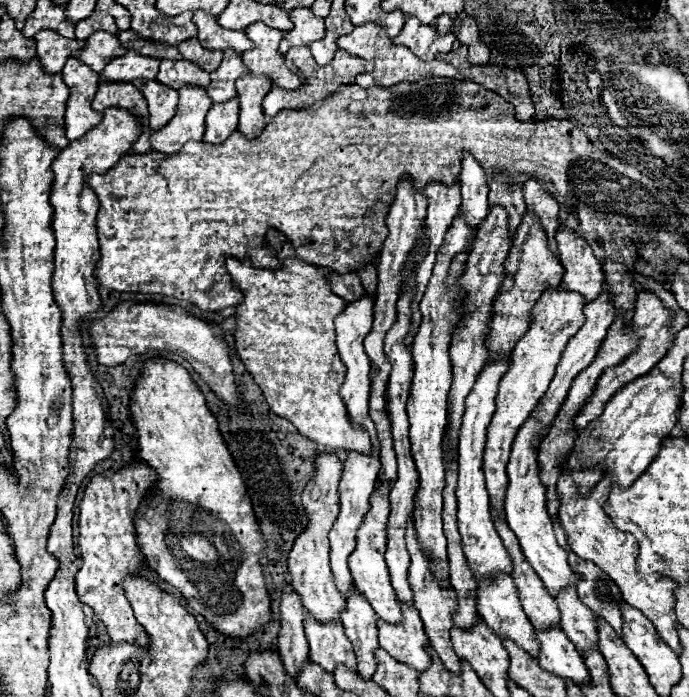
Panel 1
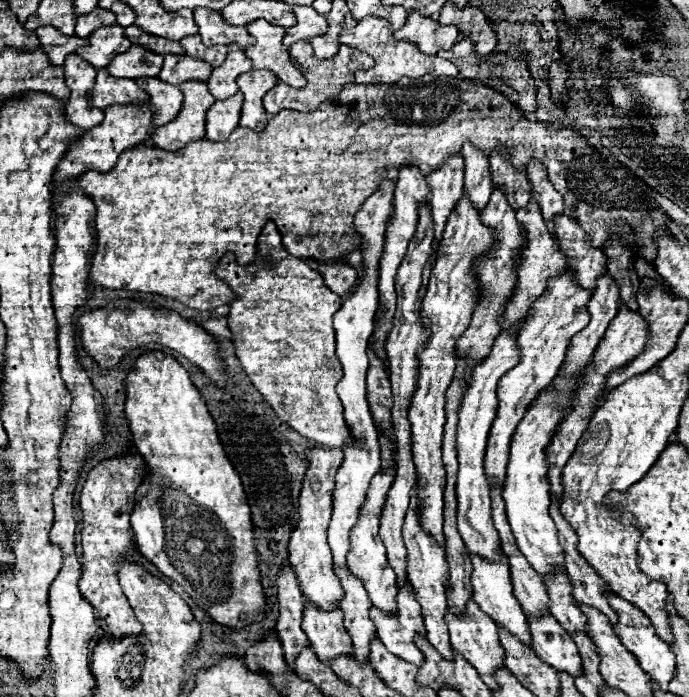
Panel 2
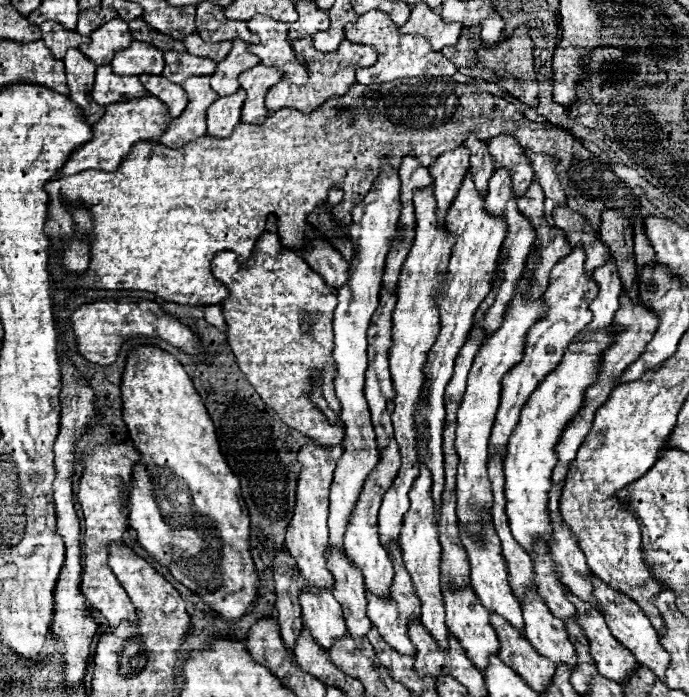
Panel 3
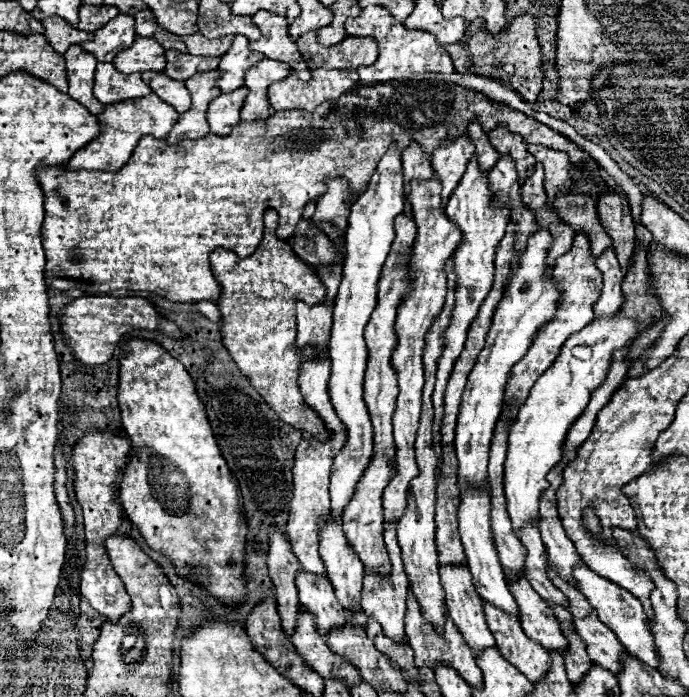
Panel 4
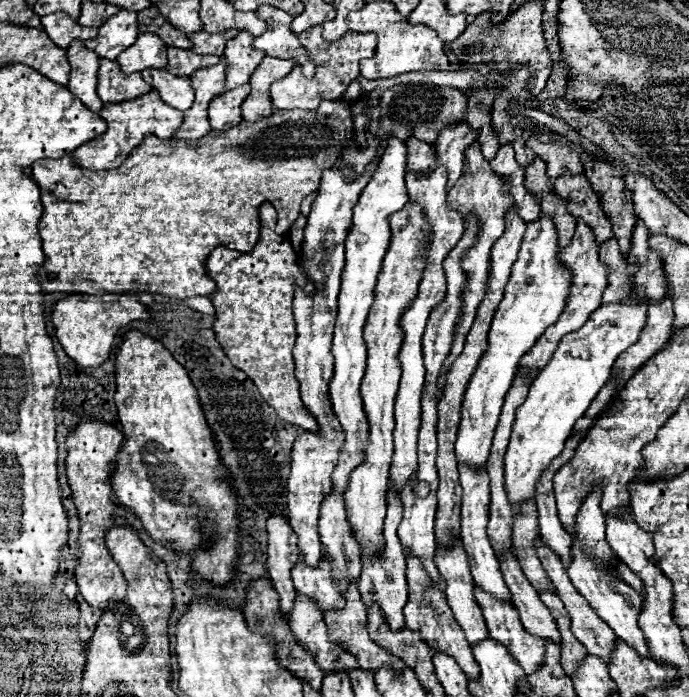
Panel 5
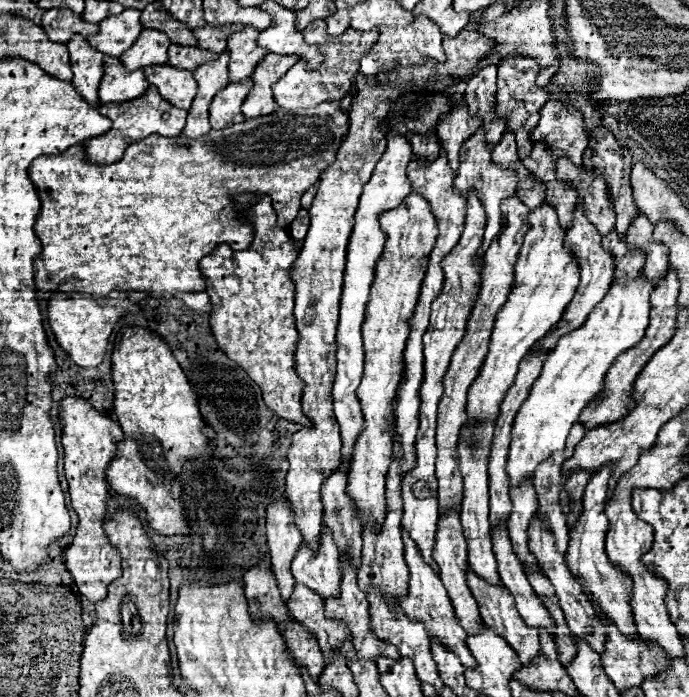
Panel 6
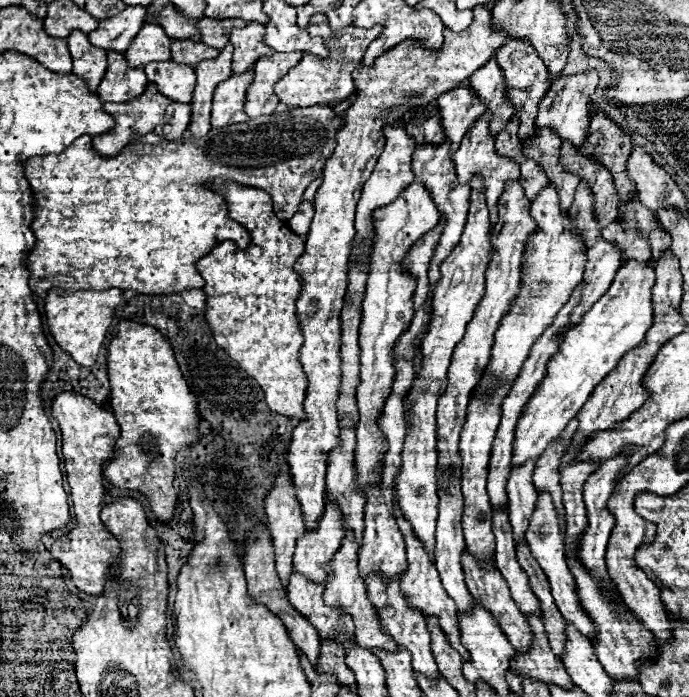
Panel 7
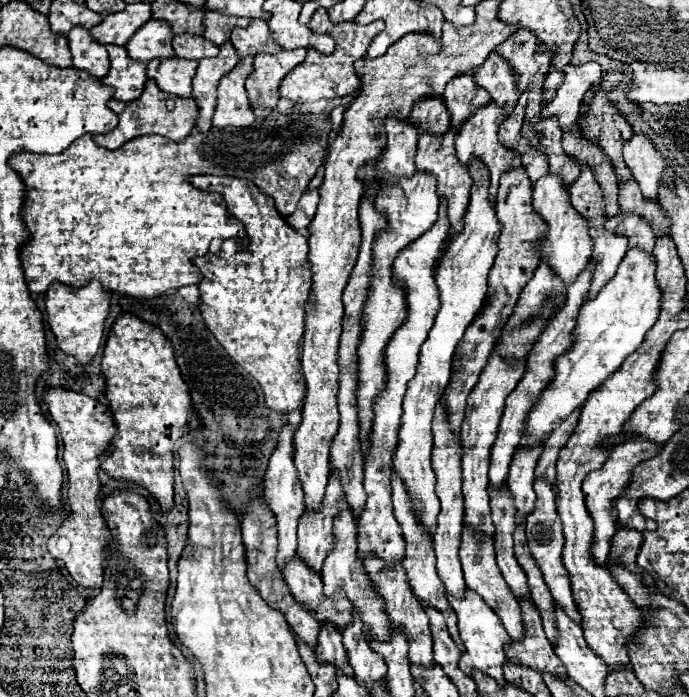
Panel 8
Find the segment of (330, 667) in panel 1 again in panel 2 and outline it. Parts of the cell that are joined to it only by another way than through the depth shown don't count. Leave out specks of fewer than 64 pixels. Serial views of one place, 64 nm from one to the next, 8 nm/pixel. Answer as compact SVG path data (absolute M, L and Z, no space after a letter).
M310 602L304 604L302 630L308 634L308 640L322 662L336 658L338 654L352 654L352 642L342 622L344 614L338 606L320 610Z

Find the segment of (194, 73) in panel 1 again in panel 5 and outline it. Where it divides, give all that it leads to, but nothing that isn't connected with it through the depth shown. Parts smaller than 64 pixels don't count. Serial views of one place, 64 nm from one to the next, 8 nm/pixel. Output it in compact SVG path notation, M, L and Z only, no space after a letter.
M168 46L168 72L178 74L178 76L190 76L198 68L218 64L218 60L220 58L216 56L196 54L192 50L172 50L172 46Z

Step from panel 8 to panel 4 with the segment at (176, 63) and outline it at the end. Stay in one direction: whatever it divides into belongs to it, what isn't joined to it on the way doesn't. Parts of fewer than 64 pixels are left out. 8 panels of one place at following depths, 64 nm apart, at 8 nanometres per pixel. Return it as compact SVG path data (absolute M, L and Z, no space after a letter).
M144 72L142 80L152 88L154 94L158 94L166 104L174 106L176 112L186 112L192 104L192 96L184 82L176 82L168 78L164 72Z

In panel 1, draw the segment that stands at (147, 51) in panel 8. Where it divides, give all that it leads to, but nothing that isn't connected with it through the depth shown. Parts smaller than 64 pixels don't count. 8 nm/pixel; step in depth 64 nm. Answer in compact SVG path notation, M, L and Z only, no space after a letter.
M128 50L124 56L116 58L116 62L110 62L100 76L104 80L112 82L134 82L134 80L156 80L160 60L158 58L144 58L142 54L136 54L134 50Z

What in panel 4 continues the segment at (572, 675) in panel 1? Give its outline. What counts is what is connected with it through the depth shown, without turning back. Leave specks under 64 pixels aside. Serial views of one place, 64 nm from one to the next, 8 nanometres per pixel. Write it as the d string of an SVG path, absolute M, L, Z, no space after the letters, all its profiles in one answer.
M514 576L508 586L518 602L520 622L528 638L540 642L546 650L558 650L560 654L564 654L568 642L562 636L558 620L552 616L548 604L532 590L528 580L522 576Z

